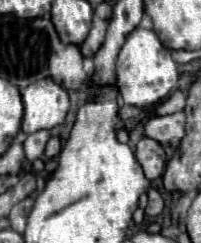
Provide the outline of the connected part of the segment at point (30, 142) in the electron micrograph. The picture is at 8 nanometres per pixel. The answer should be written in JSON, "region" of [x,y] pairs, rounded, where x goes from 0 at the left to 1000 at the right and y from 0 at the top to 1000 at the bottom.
{"region":[[[189,535],[189,543],[139,551],[139,568],[119,584],[119,626],[129,626],[129,650],[149,667],[169,667],[179,650],[209,650],[219,601],[229,601],[239,568],[249,568],[249,543],[239,535]]]}

